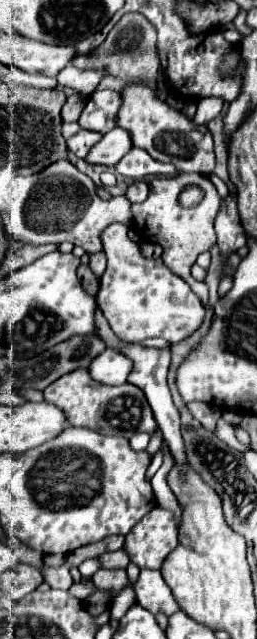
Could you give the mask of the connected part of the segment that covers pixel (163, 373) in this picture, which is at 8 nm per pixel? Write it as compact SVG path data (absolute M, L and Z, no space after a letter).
M127 344L125 350L121 350L121 352L133 360L133 372L129 374L129 382L139 386L145 392L149 406L153 410L153 416L157 420L157 426L163 432L163 442L167 444L175 466L181 466L181 468L187 466L189 462L187 462L187 454L185 454L185 442L181 438L181 422L179 422L181 416L179 416L177 406L171 400L171 392L167 386L167 372L169 372L169 364L171 364L171 346L167 344L167 348L145 348L139 344Z

